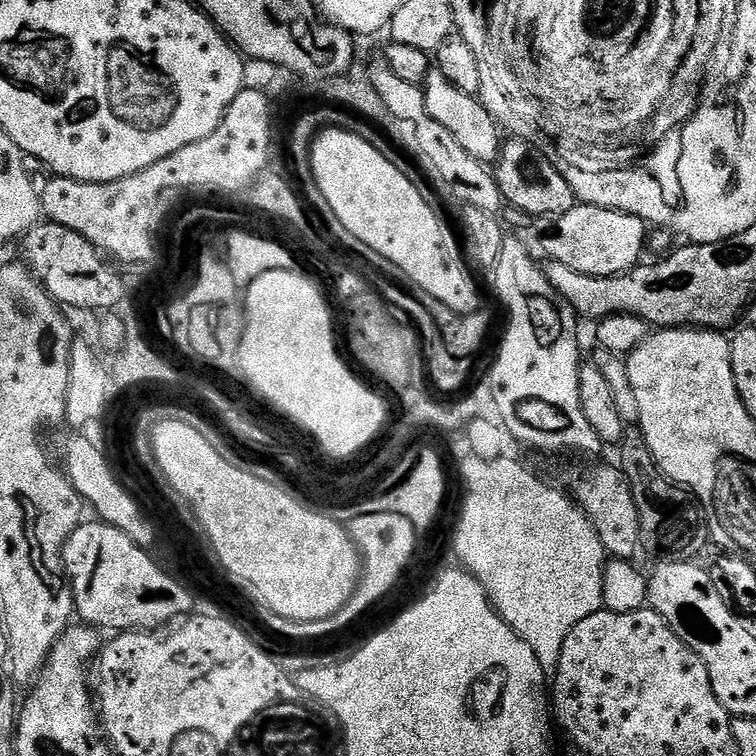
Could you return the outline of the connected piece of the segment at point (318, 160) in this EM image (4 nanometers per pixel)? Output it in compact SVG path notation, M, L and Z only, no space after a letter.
M328 126L325 128L328 129L326 129L325 132L323 129L311 143L312 177L318 182L318 190L322 194L322 198L326 198L326 202L330 202L330 210L334 210L334 214L338 214L338 222L342 226L346 226L346 230L350 230L353 241L355 241L356 244L370 246L370 250L378 250L378 254L382 254L382 258L386 258L391 264L398 266L398 270L402 270L402 274L409 276L413 284L416 284L422 290L426 290L426 294L434 294L434 298L438 298L438 302L450 306L450 310L461 314L477 311L477 309L481 307L480 292L476 289L476 284L472 281L471 274L464 269L466 256L462 251L461 241L458 239L458 236L458 241L456 241L455 234L443 224L445 221L442 217L438 214L434 214L434 210L430 210L430 206L426 206L426 201L422 199L422 194L418 194L418 190L414 190L414 182L410 182L410 178L406 178L406 174L402 174L402 170L398 170L398 166L394 166L394 162L390 162L381 152L374 150L374 146L370 146L370 142L366 142L366 138L362 138L353 132L348 132L339 126Z

